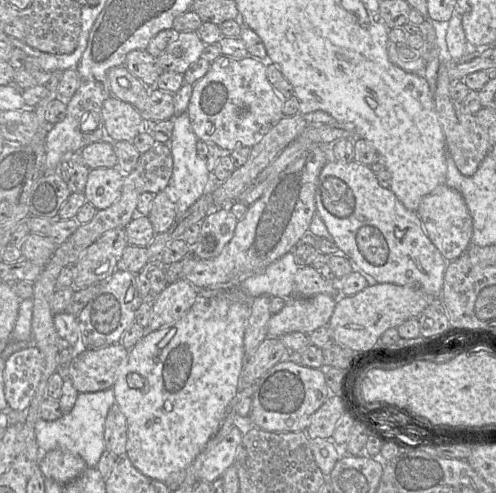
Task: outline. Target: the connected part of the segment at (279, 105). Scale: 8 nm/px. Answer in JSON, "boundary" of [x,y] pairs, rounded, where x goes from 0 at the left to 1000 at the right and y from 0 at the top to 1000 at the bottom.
{"boundary":[[[444,112],[417,148],[391,168],[377,229],[401,284],[429,290],[466,310],[480,298],[510,298],[554,256],[571,233],[575,201],[536,152],[528,118]]]}

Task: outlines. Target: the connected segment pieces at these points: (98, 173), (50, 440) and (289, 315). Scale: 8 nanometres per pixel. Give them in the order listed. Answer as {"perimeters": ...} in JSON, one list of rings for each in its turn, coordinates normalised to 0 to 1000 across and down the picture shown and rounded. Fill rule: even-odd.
{"perimeters":[[[[236,341],[181,345],[169,383],[173,408],[196,426],[210,426],[228,416],[242,402],[250,355]]],[[[226,787],[159,797],[141,836],[127,840],[113,854],[77,850],[71,860],[71,884],[83,919],[105,913],[131,913],[161,925],[177,949],[194,949],[212,911],[212,856],[222,828],[234,817]]],[[[637,596],[621,604],[585,602],[573,623],[546,639],[540,682],[567,684],[589,673],[625,677],[659,659],[673,633],[679,604],[661,596]]]]}

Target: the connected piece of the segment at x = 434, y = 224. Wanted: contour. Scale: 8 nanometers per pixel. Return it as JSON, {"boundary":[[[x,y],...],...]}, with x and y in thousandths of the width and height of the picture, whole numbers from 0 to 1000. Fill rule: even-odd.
{"boundary":[[[893,373],[851,402],[839,430],[865,485],[903,531],[940,513],[950,499],[954,446],[927,389]]]}

